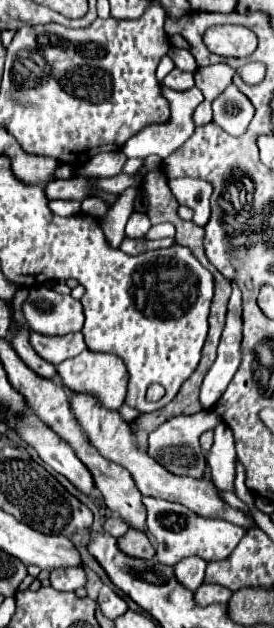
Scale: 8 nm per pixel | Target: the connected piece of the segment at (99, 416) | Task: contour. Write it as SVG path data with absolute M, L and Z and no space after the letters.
M70 393L70 407L72 413L76 417L76 421L80 423L86 439L90 439L90 445L94 449L98 449L98 453L102 457L106 457L108 461L114 461L118 465L122 465L124 469L130 471L138 491L146 497L158 497L158 499L166 499L172 503L180 503L184 507L188 507L190 511L198 513L200 517L210 517L210 519L226 519L230 523L238 523L242 525L242 529L252 529L256 523L254 519L240 511L230 507L218 493L218 489L214 487L214 483L210 479L192 479L192 477L178 477L170 471L166 471L160 463L156 463L150 455L142 453L134 441L132 441L132 431L130 431L130 423L126 423L118 411L110 411L104 405L98 405L98 397L90 397L90 393Z

